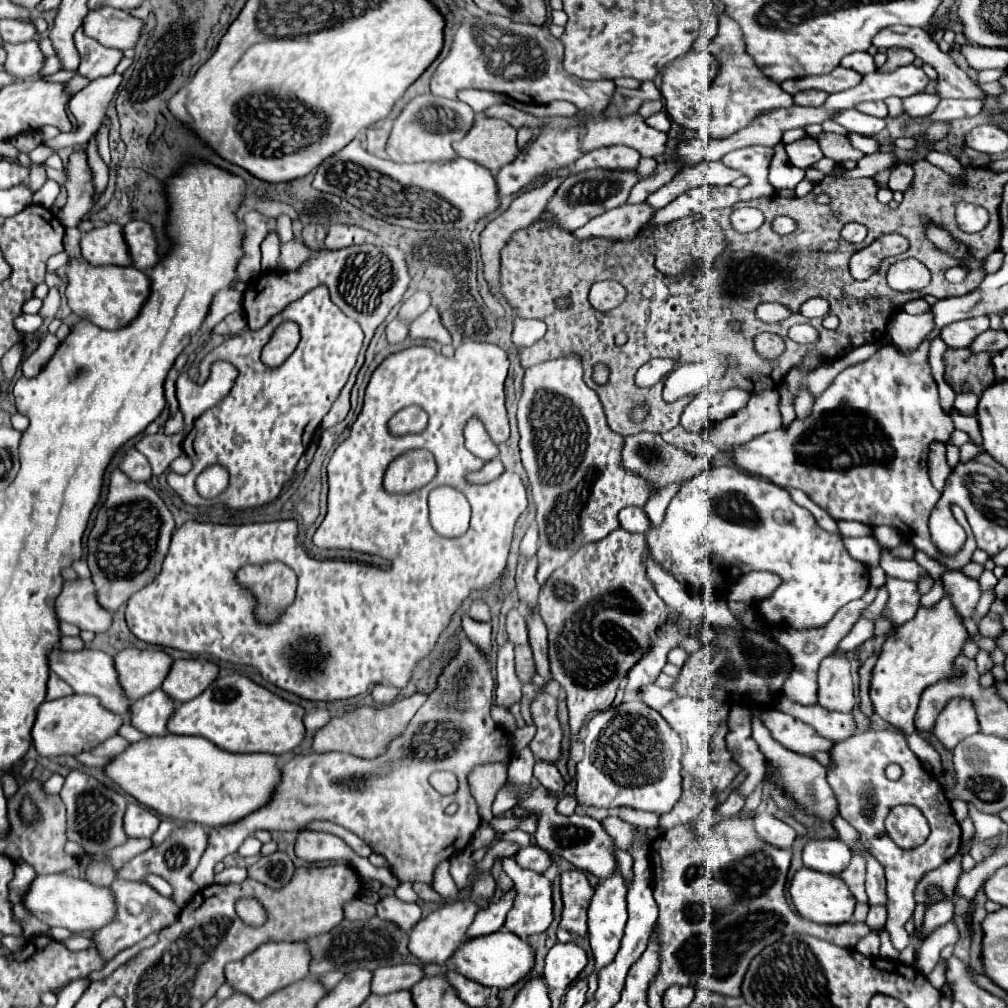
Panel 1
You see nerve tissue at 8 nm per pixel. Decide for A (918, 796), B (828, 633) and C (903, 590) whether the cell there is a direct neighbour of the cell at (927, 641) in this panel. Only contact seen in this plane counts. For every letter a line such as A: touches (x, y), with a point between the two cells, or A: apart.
A: touches (908, 745)
B: apart
C: touches (909, 619)

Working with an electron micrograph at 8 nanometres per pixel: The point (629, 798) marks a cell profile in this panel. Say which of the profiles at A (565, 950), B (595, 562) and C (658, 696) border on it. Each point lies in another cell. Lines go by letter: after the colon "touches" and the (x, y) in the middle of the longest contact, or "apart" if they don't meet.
A: apart
B: touches (601, 711)
C: touches (647, 703)

